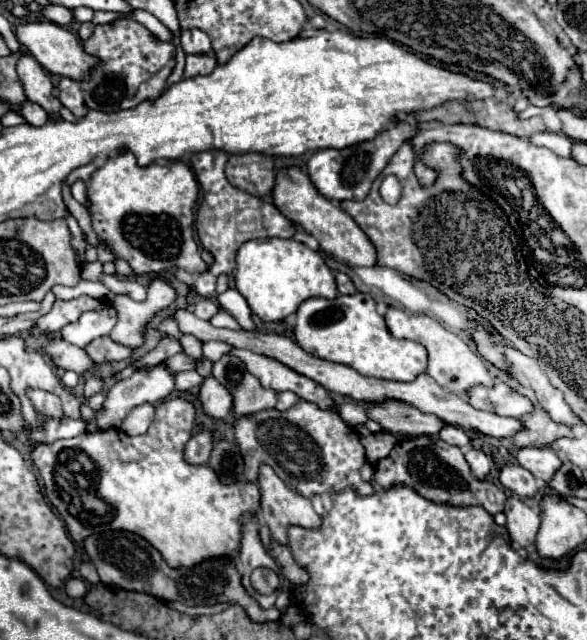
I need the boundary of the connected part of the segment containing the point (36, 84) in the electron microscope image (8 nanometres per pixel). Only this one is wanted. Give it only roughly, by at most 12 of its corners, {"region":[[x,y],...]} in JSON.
{"region":[[34,57],[18,61],[26,97],[50,119],[60,119],[62,103],[52,95],[48,73]]}

